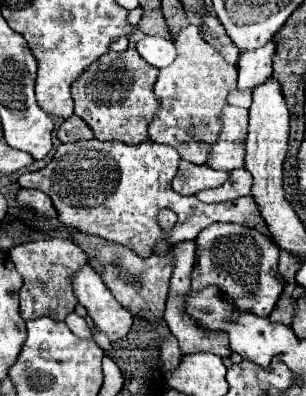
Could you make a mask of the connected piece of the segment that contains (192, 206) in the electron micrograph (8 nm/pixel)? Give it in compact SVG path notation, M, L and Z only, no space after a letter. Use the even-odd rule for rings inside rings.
M91 139L59 145L45 169L33 173L27 171L17 183L25 189L39 189L47 193L57 209L59 221L65 227L123 243L141 257L151 255L151 247L155 247L155 243L163 237L171 243L195 239L201 229L215 221L247 225L269 237L267 223L263 221L253 195L207 205L197 197L179 197L173 193L171 180L178 166L177 151L163 143L143 141L135 147L127 147L121 141ZM163 207L175 209L179 217L177 227L171 233L163 233L157 225L157 211Z

